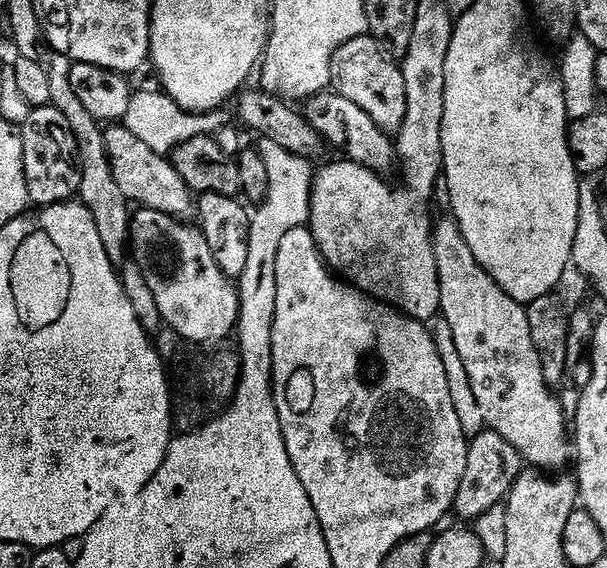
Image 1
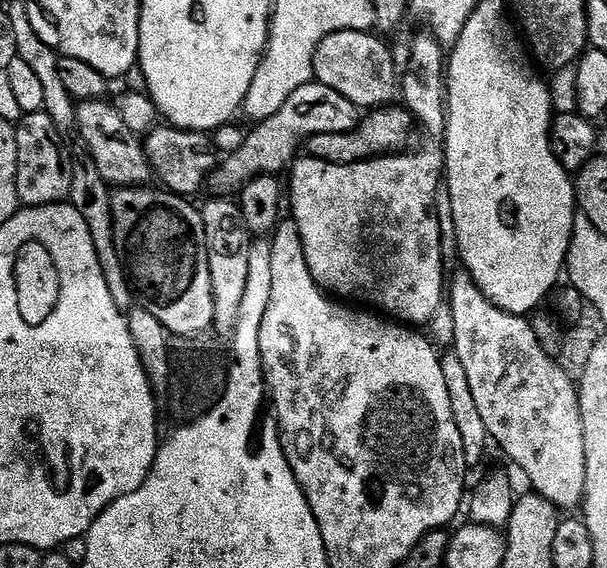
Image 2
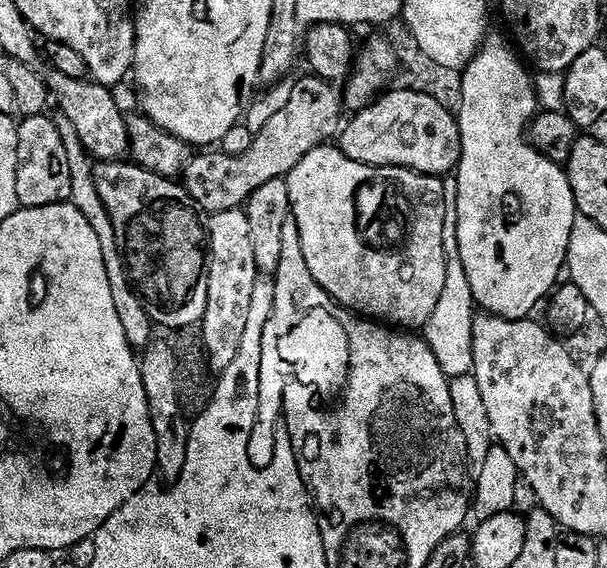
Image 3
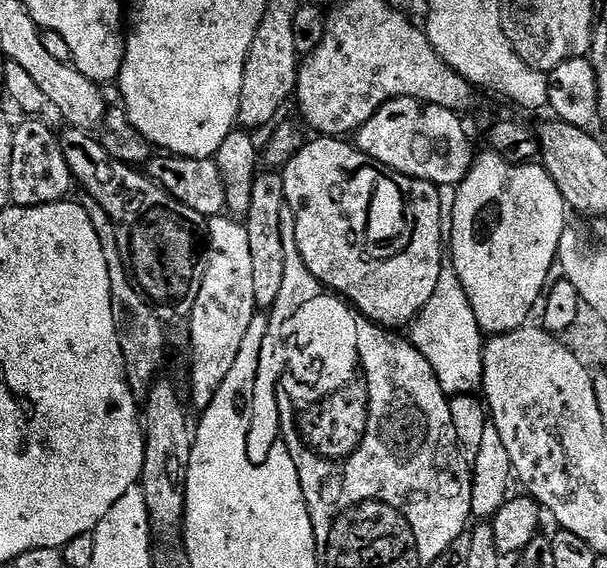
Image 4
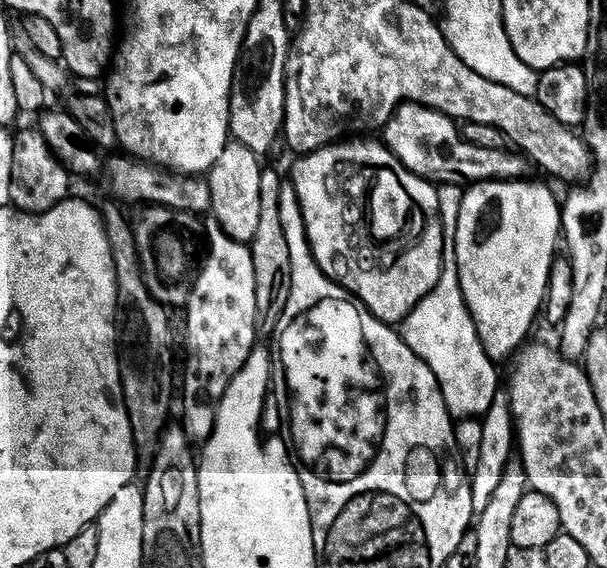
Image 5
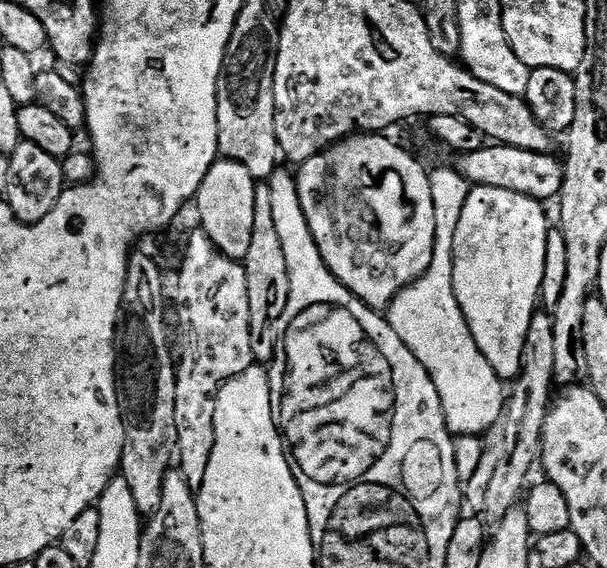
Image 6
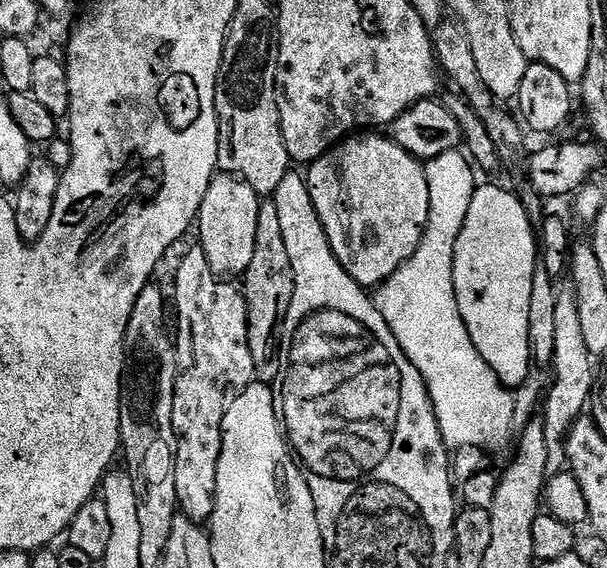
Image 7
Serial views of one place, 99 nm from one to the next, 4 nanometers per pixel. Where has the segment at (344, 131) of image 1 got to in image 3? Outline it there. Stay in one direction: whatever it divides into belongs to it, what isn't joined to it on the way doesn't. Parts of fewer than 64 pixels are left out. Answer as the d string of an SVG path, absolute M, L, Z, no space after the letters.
M315 74L307 75L292 84L286 106L282 106L282 110L278 110L278 114L274 114L274 118L270 118L270 122L266 122L266 126L262 126L262 130L253 135L250 146L246 150L242 150L242 154L231 156L222 150L204 150L201 151L204 152L201 156L193 155L189 159L182 173L182 183L184 189L190 194L190 198L194 198L196 207L200 209L201 213L211 214L235 208L243 209L247 205L248 199L254 194L254 190L266 186L266 182L285 179L290 174L290 170L294 170L294 166L298 166L298 162L302 162L302 158L306 158L306 154L310 154L310 150L325 147L339 137L342 127L342 119L340 120L341 95L337 89L336 92L332 89L335 87L329 81L323 80Z

